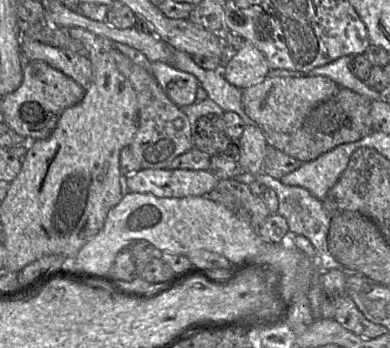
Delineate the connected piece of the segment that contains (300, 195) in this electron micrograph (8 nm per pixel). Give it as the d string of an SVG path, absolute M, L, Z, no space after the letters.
M264 172L254 177L258 182L275 191L278 197L278 214L287 221L289 231L295 235L306 237L313 244L317 253L317 267L319 271L337 269L344 272L346 276L360 276L362 273L349 269L337 262L328 249L327 236L330 226L331 215L324 209L322 201L314 197L308 190L299 186L283 184Z

